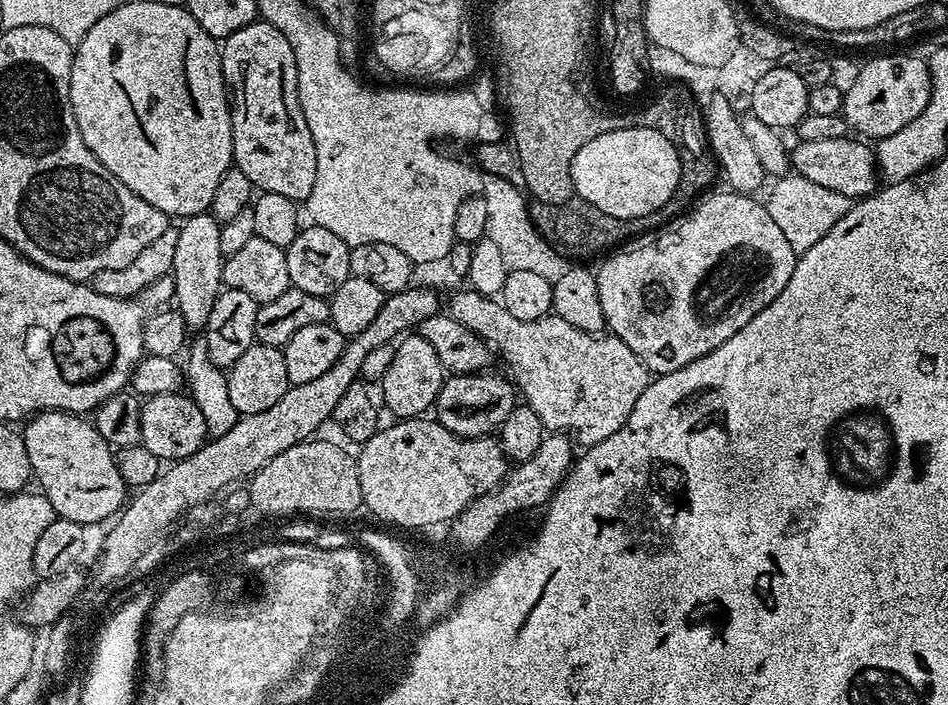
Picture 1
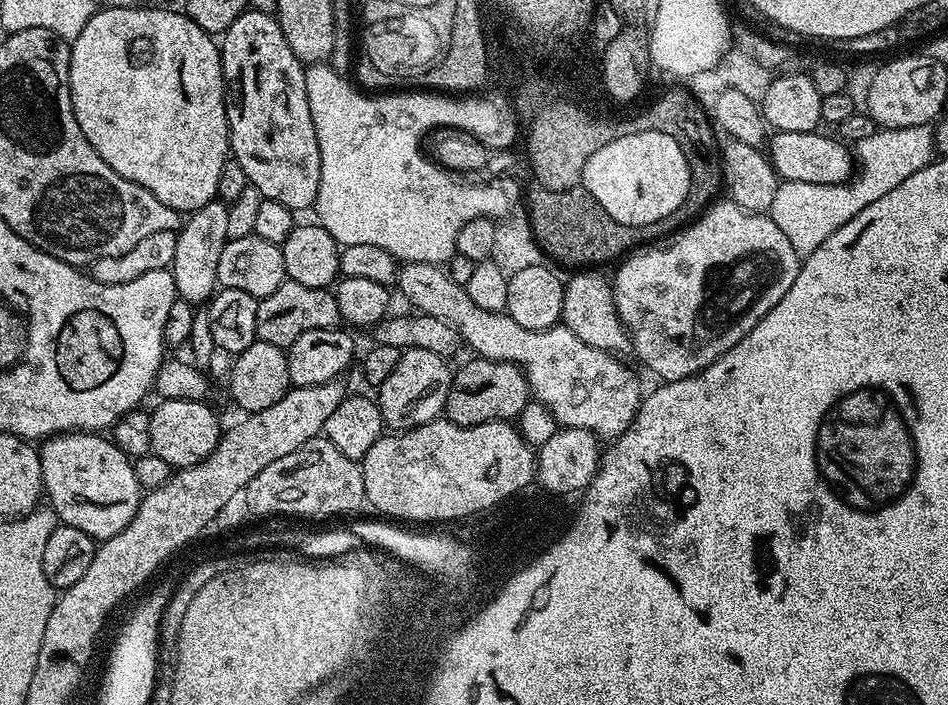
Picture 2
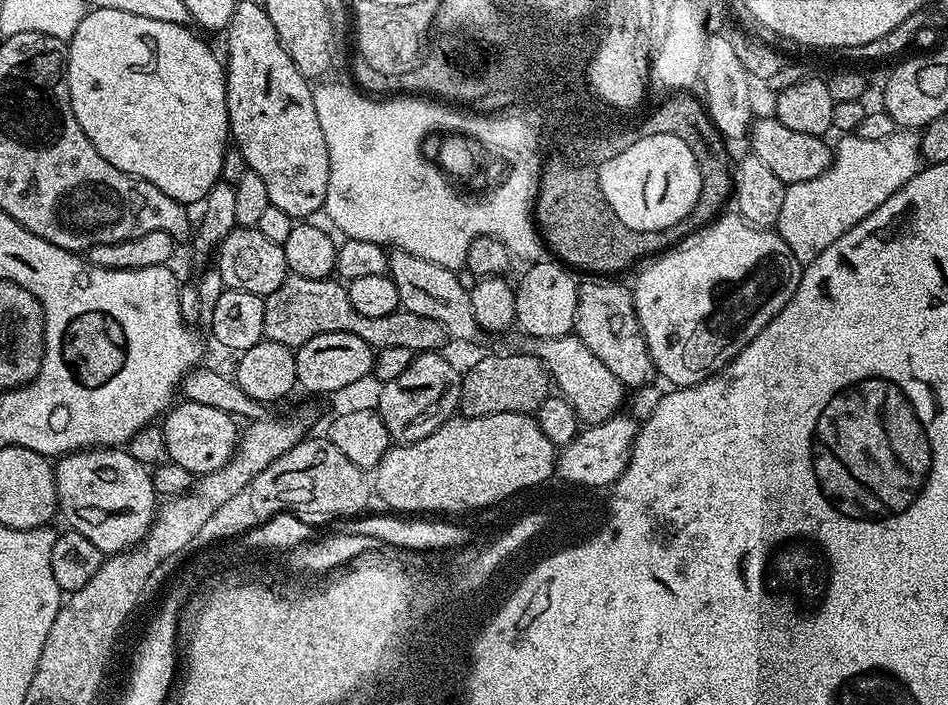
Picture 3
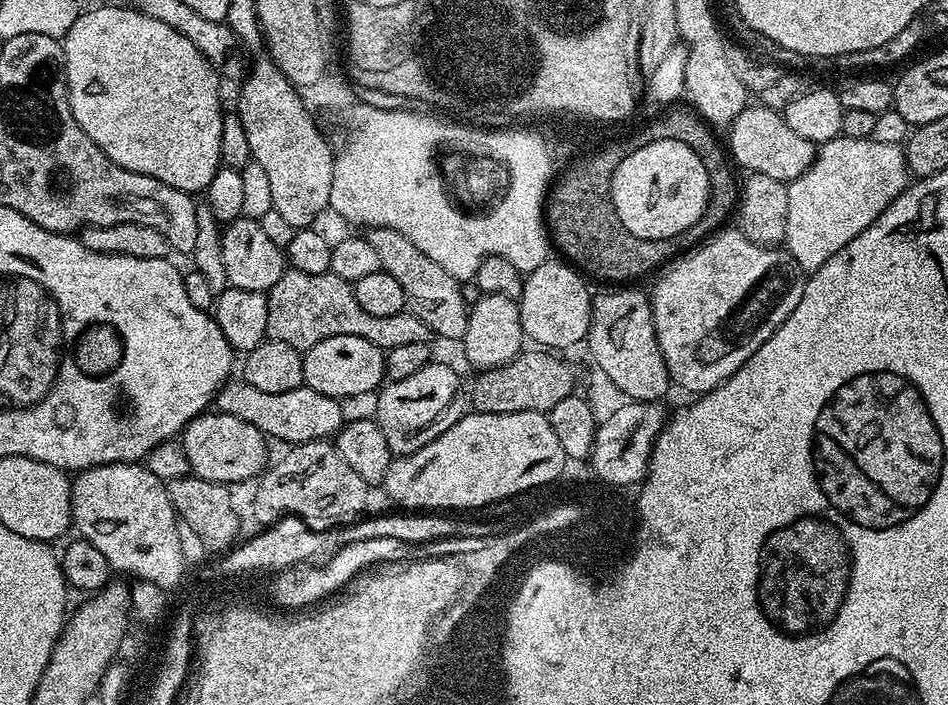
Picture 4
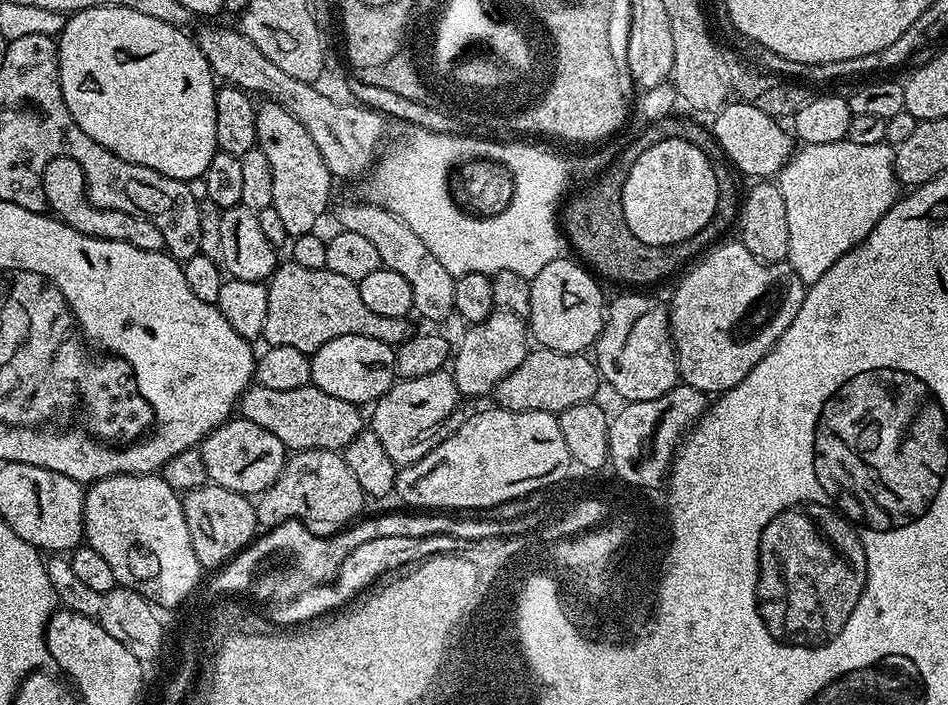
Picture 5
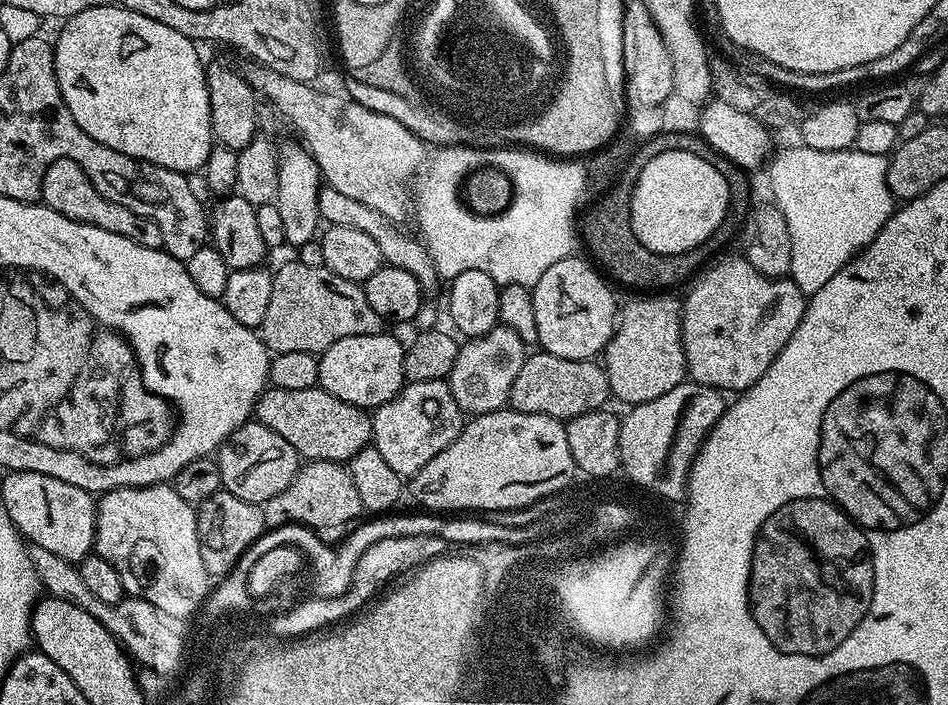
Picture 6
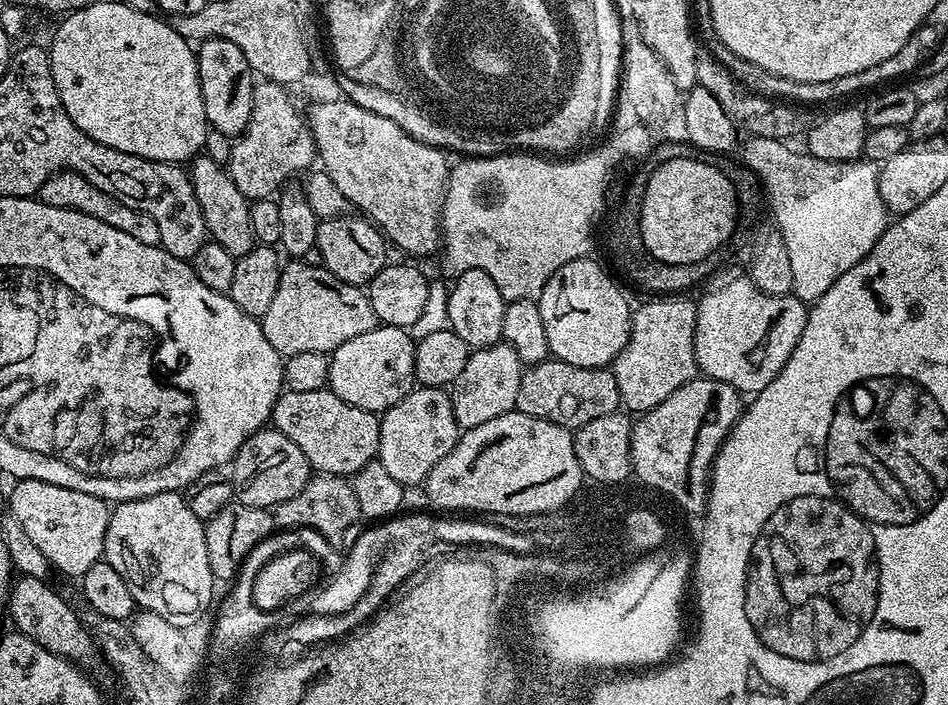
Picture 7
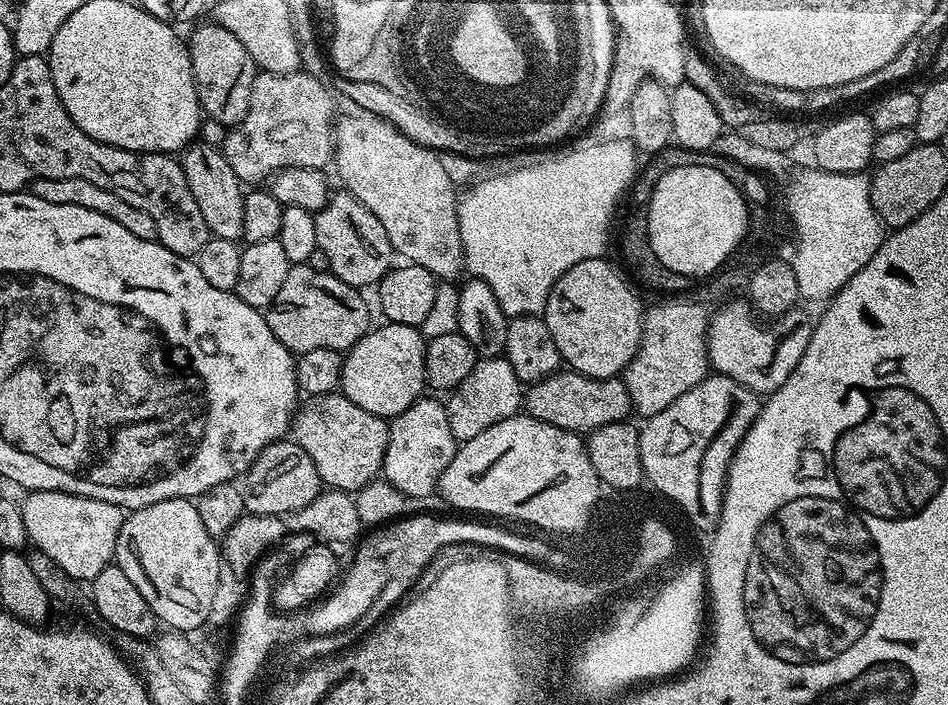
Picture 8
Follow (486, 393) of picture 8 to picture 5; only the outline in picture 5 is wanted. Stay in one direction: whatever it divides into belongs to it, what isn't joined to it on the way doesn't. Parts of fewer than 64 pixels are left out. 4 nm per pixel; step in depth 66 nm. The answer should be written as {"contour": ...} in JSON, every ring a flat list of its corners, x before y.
{"contour":[[494,310,479,323,469,325,454,352,451,373,461,395,482,396,493,393,498,382,517,369,530,351,530,332,523,317,514,312]]}

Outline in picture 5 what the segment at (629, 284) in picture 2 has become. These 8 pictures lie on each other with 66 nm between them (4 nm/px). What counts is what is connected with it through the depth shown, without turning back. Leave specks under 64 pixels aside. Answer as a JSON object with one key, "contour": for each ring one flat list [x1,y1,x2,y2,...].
{"contour":[[717,243,711,250,705,251,675,281,677,284,672,292,672,304,667,305,668,329,672,332,679,379,705,394,730,391,738,386,738,382,742,382,742,378,746,378,746,374,750,374,750,370,754,370,754,366,758,366,758,362,762,362,778,338,782,338,786,326,794,322,794,314,798,314,806,291,806,285,802,278,798,278,791,264,768,264,765,260,754,258,754,254,750,254,750,250,746,250,742,243,724,243]]}

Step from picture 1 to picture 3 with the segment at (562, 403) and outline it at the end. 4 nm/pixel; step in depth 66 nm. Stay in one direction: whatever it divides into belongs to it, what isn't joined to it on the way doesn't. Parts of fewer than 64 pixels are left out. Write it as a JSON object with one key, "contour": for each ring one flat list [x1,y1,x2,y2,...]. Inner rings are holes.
{"contour":[[393,251,388,258,388,275,392,277,394,286,398,286,398,298,400,308,405,312,422,314,422,318,434,318,444,327,445,333,456,340,472,340,478,333,476,320,472,316,471,298,469,292,462,290,455,271,450,268,443,268,434,262,426,262,426,258,418,258,409,252],[575,334,545,340,532,338,527,343,527,351,543,362,555,391,568,401,585,425,600,424,621,411,620,403,626,395,624,385,598,362,598,358,594,358,594,354,590,354,590,350,586,350]]}

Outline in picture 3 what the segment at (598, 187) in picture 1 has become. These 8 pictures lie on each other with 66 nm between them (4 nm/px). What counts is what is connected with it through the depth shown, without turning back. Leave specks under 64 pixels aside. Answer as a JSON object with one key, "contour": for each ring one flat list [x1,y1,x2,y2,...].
{"contour":[[655,134,639,139,622,153,599,164,595,177,606,202,610,202,610,210,614,210,614,214,618,214,618,218,622,218,622,222,630,226,630,230,643,232,666,230,666,226,682,222,682,218,686,218,694,210,702,190,700,167,698,162,694,162,694,150,690,150,674,134]]}

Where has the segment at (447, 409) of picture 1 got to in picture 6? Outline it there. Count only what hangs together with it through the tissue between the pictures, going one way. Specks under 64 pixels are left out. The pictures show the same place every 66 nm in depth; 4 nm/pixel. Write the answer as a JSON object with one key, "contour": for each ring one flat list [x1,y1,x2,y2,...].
{"contour":[[543,350,528,354,509,390,507,403,517,412,546,414,555,420,567,422,578,414,603,409,610,400,608,375,596,360,558,358]]}

